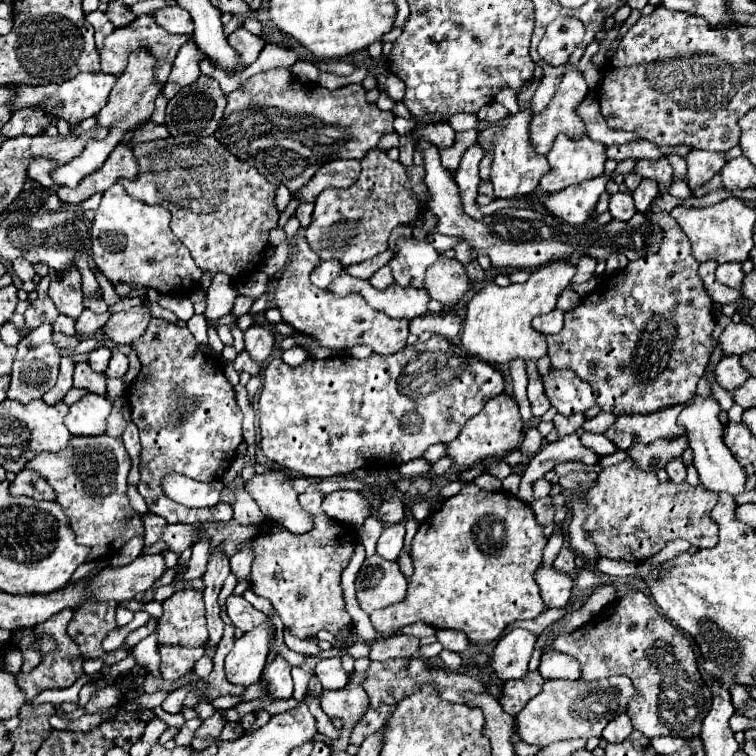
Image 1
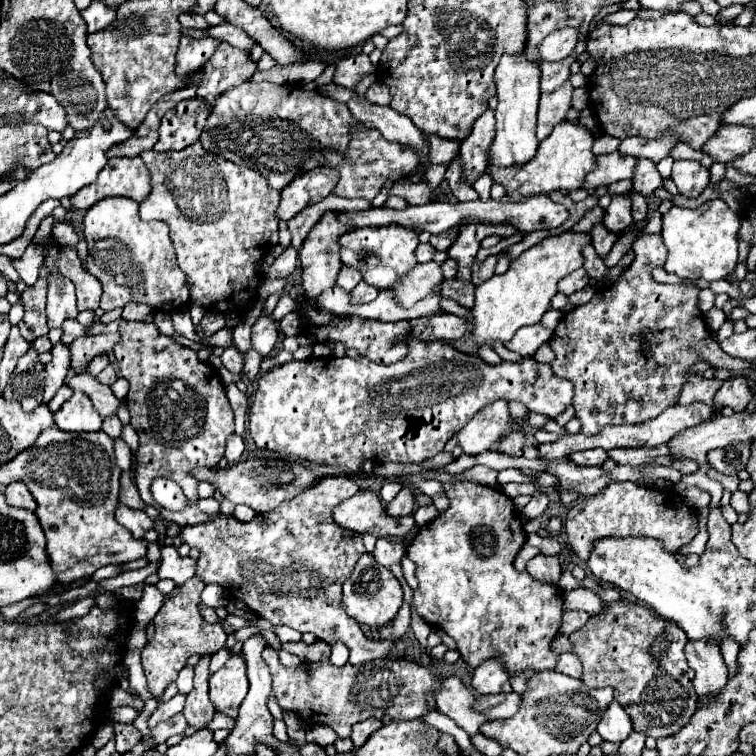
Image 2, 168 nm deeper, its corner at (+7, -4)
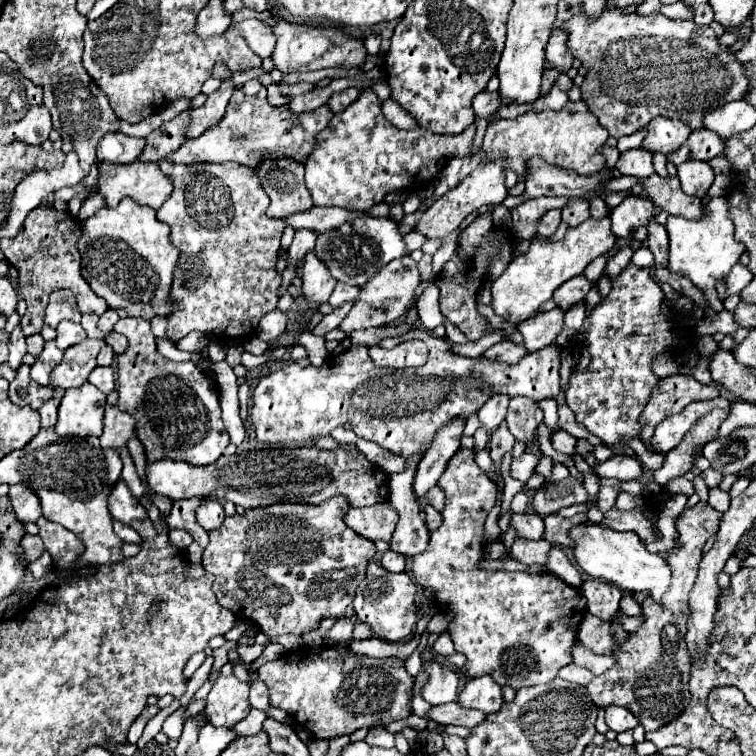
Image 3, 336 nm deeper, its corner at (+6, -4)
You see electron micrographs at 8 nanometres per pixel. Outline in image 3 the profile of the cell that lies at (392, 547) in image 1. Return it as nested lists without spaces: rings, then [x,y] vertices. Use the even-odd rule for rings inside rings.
[[[385,551],[383,557],[381,557],[381,565],[387,569],[387,571],[393,571],[393,573],[401,573],[405,571],[405,557],[401,553],[395,553],[395,551]]]

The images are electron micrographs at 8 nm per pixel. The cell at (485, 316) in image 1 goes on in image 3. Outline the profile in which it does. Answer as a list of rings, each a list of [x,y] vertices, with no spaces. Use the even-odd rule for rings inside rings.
[[[587,219],[579,227],[569,227],[567,237],[557,243],[539,243],[533,241],[527,255],[515,257],[509,267],[501,273],[499,279],[493,281],[491,293],[493,311],[509,325],[519,325],[535,315],[539,315],[539,307],[549,301],[555,289],[567,279],[581,275],[585,267],[599,255],[607,253],[615,247],[615,235],[611,235],[609,219]]]

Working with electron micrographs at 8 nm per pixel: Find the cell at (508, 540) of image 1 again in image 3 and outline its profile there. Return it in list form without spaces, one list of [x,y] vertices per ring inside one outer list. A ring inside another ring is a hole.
[[[471,449],[457,451],[455,459],[451,459],[447,471],[439,477],[437,485],[447,495],[445,509],[441,513],[443,523],[435,531],[431,531],[427,549],[413,557],[411,573],[421,587],[433,591],[439,611],[451,615],[451,625],[447,627],[447,631],[455,643],[455,651],[467,655],[467,673],[471,677],[493,675],[493,679],[501,687],[509,685],[513,689],[553,681],[557,677],[557,671],[573,661],[571,647],[575,645],[579,619],[583,619],[581,615],[585,613],[585,597],[581,595],[581,591],[549,573],[519,574],[505,570],[485,571],[479,567],[485,549],[485,545],[481,545],[485,535],[483,525],[495,505],[497,485],[479,469]]]

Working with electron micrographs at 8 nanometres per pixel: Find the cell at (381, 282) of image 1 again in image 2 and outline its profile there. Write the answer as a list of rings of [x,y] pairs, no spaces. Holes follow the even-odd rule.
[[[360,281],[352,291],[350,291],[350,301],[352,303],[370,303],[378,295],[378,289]]]

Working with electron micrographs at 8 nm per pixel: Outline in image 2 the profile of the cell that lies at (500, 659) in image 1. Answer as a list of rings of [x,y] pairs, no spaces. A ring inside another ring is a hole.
[[[488,659],[484,661],[476,671],[470,681],[470,685],[480,693],[480,695],[494,695],[494,693],[510,693],[510,681],[504,665],[498,659]]]

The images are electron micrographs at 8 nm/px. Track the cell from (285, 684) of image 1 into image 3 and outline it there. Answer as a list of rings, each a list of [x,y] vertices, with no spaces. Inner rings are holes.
[[[331,645],[301,647],[261,665],[257,675],[269,687],[271,705],[287,711],[317,739],[351,735],[357,729],[389,725],[411,715],[413,677],[399,657],[375,659],[339,653]]]

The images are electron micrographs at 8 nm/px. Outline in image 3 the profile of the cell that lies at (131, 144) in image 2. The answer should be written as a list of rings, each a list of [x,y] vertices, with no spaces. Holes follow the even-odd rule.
[[[107,133],[97,147],[97,159],[107,163],[133,163],[145,149],[145,139],[123,133]]]

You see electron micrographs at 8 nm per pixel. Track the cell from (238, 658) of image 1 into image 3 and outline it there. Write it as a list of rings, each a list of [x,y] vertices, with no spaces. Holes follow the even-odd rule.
[[[229,661],[219,671],[219,677],[207,695],[207,719],[215,727],[235,727],[247,717],[249,709],[249,683],[235,677],[233,663]]]

